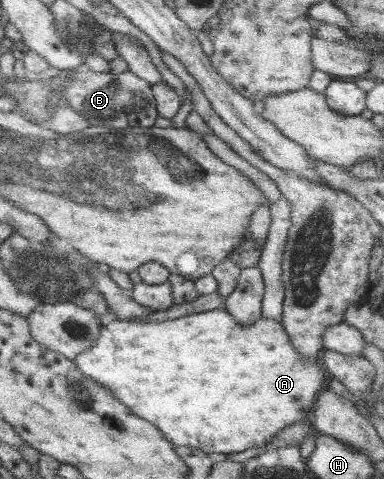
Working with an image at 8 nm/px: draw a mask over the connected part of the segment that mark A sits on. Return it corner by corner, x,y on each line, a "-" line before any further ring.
220,308
164,321
142,322
132,319
121,320
116,317
112,319
105,318
100,326
100,337
97,338
90,349
84,350
74,361
84,377
90,377
96,383
102,383
106,389
110,389
112,396
120,400
134,415
154,423
164,433
164,437
168,438
168,441
171,441
174,446
198,448
208,455
210,453
240,453
240,451
246,451
246,449
265,447
265,445
270,445
272,439
284,427
299,422
310,422
310,413
314,408
315,401
322,390
324,381
329,378
319,360
307,360
296,353
281,322
262,316
253,324
241,324
225,309

